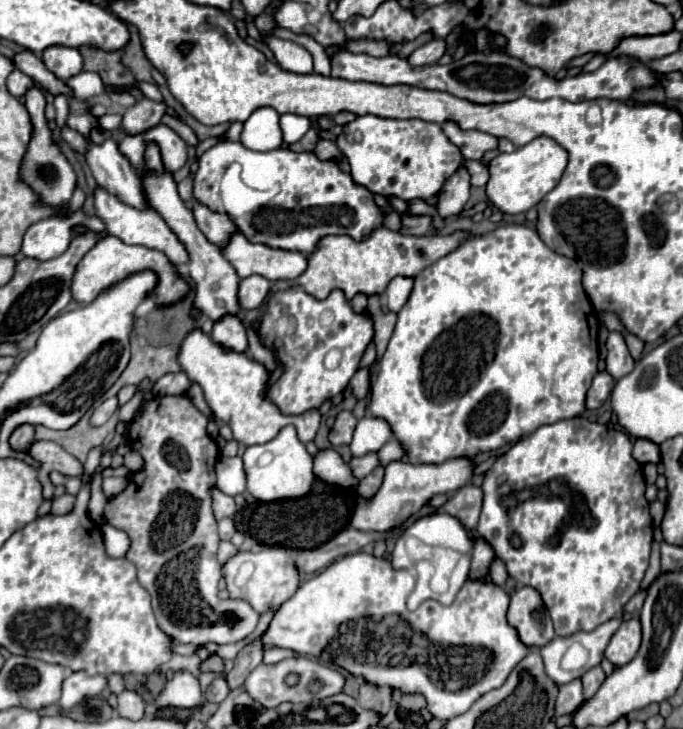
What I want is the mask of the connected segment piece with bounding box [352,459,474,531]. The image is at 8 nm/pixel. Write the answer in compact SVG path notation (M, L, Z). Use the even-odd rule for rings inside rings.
M450 459L450 463L440 465L412 465L402 461L392 461L386 465L386 475L380 491L372 501L358 501L358 507L352 517L352 527L360 531L386 531L392 527L404 525L410 517L416 517L422 507L430 501L432 495L450 493L464 487L472 479L472 461L470 459Z

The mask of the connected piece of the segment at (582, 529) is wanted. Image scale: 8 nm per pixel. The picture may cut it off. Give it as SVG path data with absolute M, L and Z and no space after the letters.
M584 417L562 419L552 425L542 425L532 435L514 443L484 473L484 483L482 483L484 505L482 505L476 533L492 545L496 555L504 561L508 575L518 585L530 585L542 595L542 601L552 617L554 631L558 637L568 637L578 631L594 631L598 625L602 625L602 623L610 621L612 617L616 617L618 613L622 613L628 599L640 589L642 577L648 569L648 557L650 557L650 545L652 545L652 517L648 513L648 501L644 497L644 491L646 491L646 483L644 483L644 475L642 475L642 465L632 457L632 439L624 431L608 429L606 425L592 423Z

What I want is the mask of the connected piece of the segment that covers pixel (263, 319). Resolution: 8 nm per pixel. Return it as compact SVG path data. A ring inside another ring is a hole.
M284 289L284 291L274 291L268 295L268 301L264 305L264 311L258 319L258 339L264 347L268 347L270 351L274 351L278 355L278 363L282 365L284 373L278 377L278 381L274 381L268 387L268 399L278 405L278 409L284 415L300 415L308 409L318 409L324 401L334 399L336 395L340 395L346 385L350 383L352 375L358 369L358 363L368 347L368 343L374 337L374 323L372 317L364 311L364 313L354 313L354 309L350 307L348 299L344 297L344 293L340 289L332 289L330 295L326 299L316 299L314 295L306 293L306 291L292 291L292 289ZM296 319L296 333L290 336L290 327L286 331L283 330L283 322L289 323ZM338 351L338 363L334 367L326 367L326 355Z

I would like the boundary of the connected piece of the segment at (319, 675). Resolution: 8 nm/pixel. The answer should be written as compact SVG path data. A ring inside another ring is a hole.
M302 655L282 659L282 661L274 663L274 665L260 663L256 669L250 671L250 675L244 681L250 697L260 701L266 709L278 707L280 703L286 703L286 701L310 703L314 699L326 699L330 695L342 693L344 683L346 683L346 677L340 671L328 669L328 667L320 665L318 661L312 661L308 657L302 657Z

